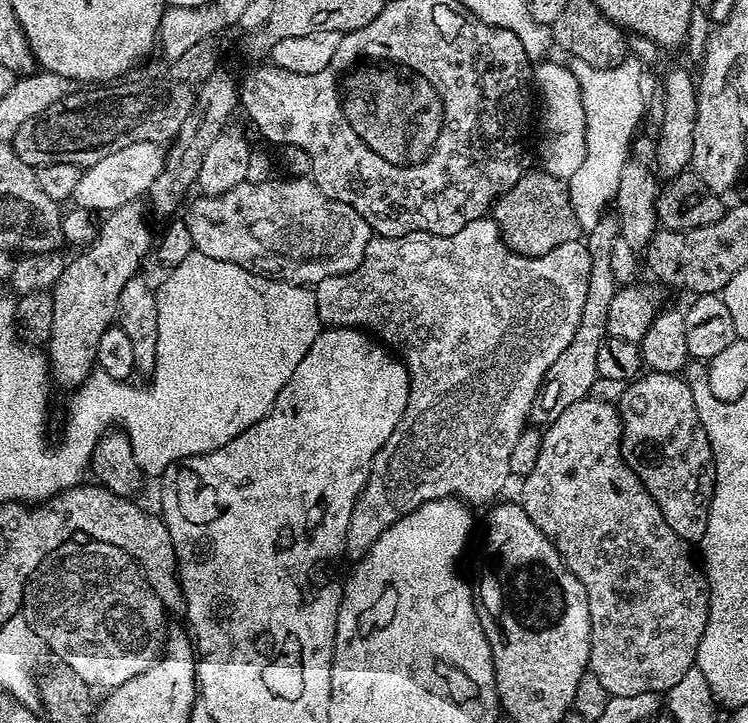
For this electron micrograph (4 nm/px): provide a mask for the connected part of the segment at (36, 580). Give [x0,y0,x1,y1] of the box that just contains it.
[22,539,166,690]

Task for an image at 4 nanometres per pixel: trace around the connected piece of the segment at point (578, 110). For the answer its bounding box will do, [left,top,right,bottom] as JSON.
[534,60,586,182]

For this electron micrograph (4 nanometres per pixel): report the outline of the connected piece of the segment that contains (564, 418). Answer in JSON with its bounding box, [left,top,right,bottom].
[518,398,708,696]

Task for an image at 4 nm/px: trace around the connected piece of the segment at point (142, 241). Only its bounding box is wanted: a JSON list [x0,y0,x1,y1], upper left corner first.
[46,200,154,390]

